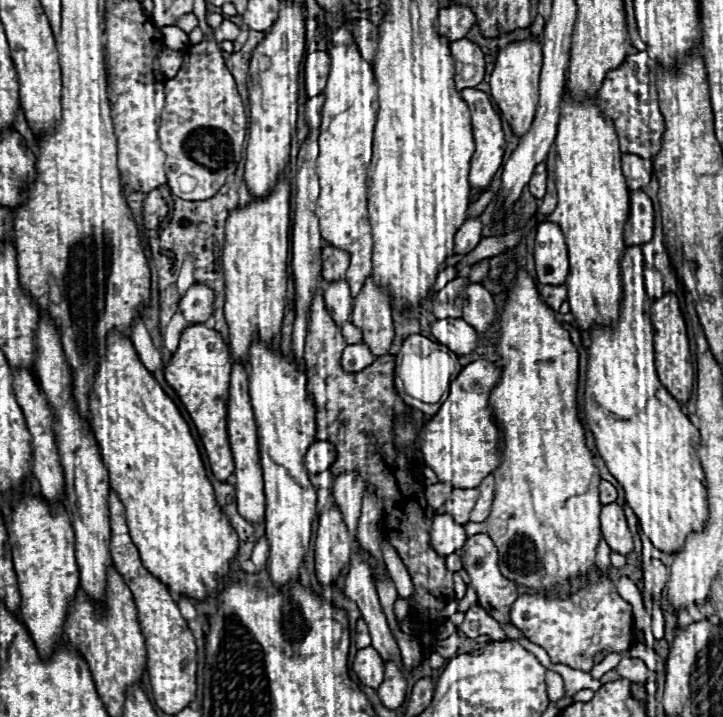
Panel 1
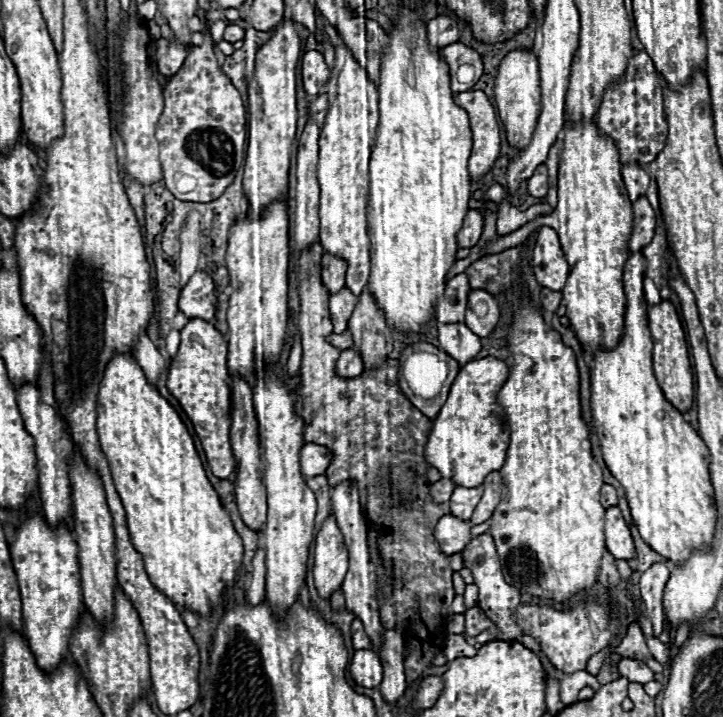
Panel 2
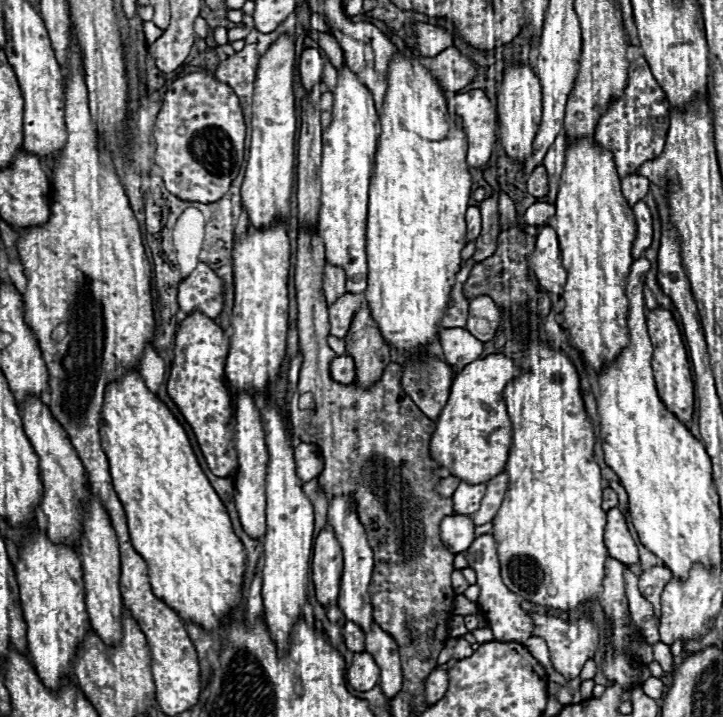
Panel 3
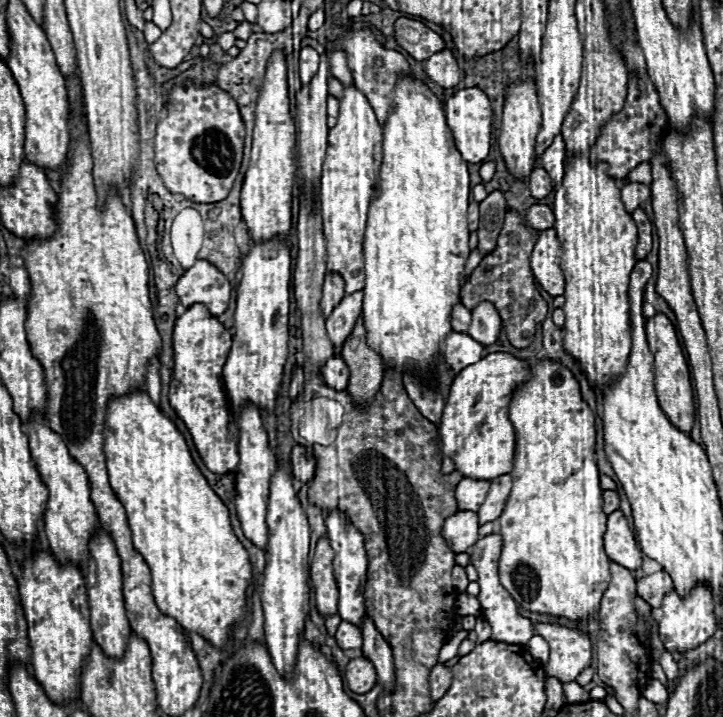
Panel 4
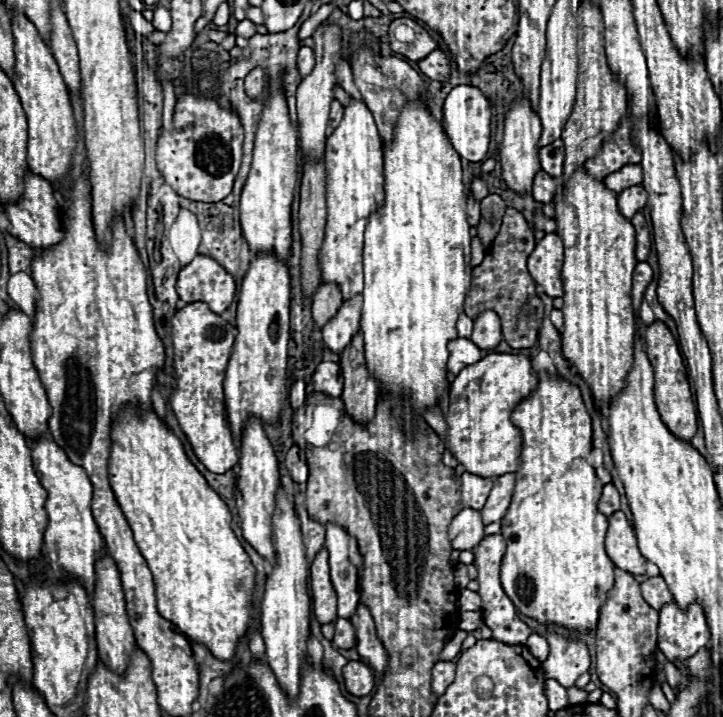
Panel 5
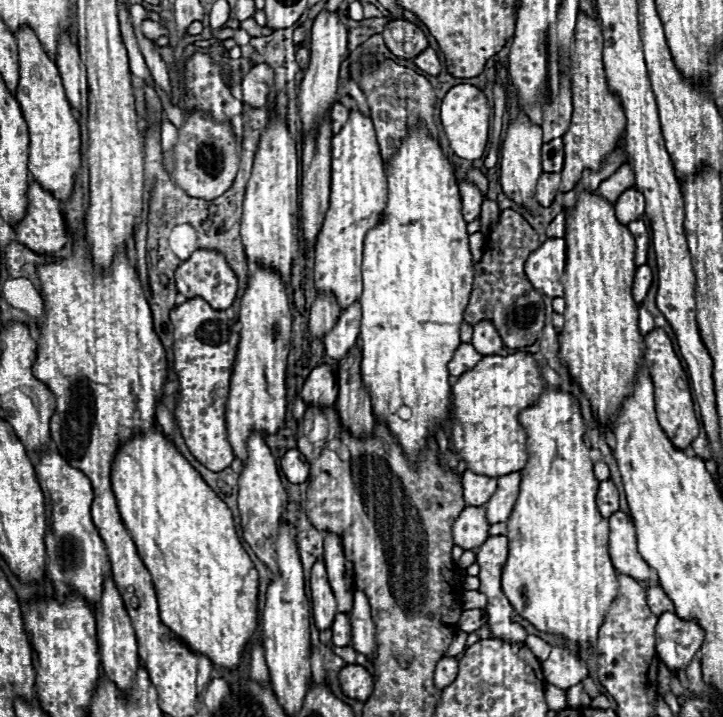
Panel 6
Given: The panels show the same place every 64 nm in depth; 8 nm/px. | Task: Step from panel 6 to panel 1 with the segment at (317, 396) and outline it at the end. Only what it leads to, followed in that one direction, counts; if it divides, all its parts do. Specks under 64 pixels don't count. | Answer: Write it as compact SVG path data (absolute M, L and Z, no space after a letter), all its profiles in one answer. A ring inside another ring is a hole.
M360 342L360 344L350 344L344 348L342 354L342 368L348 372L360 372L362 368L370 366L376 360L376 356L370 352L370 348Z

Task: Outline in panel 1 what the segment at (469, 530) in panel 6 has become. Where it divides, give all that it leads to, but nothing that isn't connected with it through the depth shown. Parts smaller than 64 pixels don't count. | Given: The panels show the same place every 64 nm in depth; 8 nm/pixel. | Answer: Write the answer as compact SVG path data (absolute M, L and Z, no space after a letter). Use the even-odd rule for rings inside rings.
M438 514L432 520L432 530L430 530L430 546L440 554L448 556L460 550L466 542L466 532L464 526L456 526L448 514Z

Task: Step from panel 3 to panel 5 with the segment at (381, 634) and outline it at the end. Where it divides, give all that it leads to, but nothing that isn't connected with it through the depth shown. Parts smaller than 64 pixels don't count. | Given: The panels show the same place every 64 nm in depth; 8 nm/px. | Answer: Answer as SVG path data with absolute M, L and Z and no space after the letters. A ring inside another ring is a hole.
M364 604L358 606L358 612L352 618L352 624L356 628L356 636L358 636L356 648L358 648L360 656L366 658L370 662L370 666L376 670L376 674L382 678L386 674L386 668L388 668L388 652L382 646L380 638L376 636L374 620Z

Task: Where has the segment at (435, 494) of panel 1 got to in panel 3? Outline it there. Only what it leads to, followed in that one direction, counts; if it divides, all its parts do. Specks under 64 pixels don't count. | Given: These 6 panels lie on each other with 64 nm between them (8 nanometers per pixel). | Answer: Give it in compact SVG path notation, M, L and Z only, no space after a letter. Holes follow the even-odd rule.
M454 476L442 478L442 480L436 484L436 492L438 492L438 496L448 498L448 496L452 496L452 494L454 494L454 490L456 490L456 486L458 486L458 484L460 484L460 482L458 482L458 478L454 478Z

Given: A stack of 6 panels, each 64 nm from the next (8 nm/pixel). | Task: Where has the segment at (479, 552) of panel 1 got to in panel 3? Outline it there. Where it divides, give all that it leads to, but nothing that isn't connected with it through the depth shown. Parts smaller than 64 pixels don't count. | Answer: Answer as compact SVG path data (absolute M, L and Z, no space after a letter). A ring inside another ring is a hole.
M490 534L478 536L470 544L470 548L464 552L464 556L468 560L468 566L478 576L478 582L476 582L480 586L478 606L484 612L484 616L486 616L492 632L494 632L494 640L498 640L498 642L524 642L526 638L530 638L532 636L532 620L520 608L518 596L514 592L510 592L508 586L500 578L500 564L498 564L494 536L490 536Z

